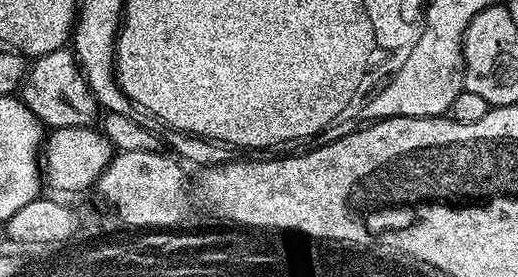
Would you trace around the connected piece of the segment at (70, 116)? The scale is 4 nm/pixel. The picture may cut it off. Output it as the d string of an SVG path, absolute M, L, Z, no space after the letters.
M63 48L48 52L29 63L26 77L22 80L20 97L43 127L59 130L73 126L94 126L100 118L100 107L82 75L73 49Z

